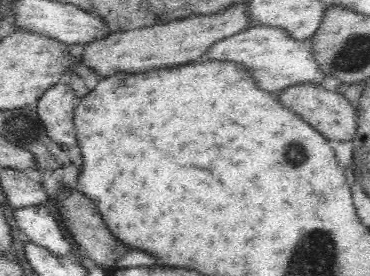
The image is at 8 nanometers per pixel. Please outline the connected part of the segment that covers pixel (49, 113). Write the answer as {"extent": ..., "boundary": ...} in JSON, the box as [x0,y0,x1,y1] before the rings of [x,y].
{"extent":[35,81,77,147],"boundary":[[[58,81],[52,84],[36,102],[35,109],[38,116],[46,126],[50,138],[66,147],[75,146],[77,138],[75,133],[76,94],[68,81]]]}

